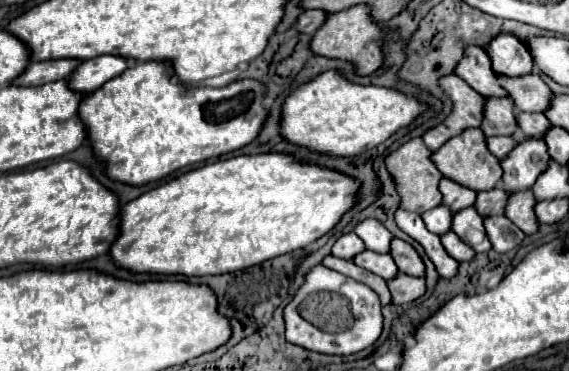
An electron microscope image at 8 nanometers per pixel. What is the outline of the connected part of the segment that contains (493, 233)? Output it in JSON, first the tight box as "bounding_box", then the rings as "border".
{"bounding_box":[483,216,525,252],"border":[[[507,216],[483,218],[483,224],[495,252],[509,252],[517,248],[525,238],[525,234]]]}

